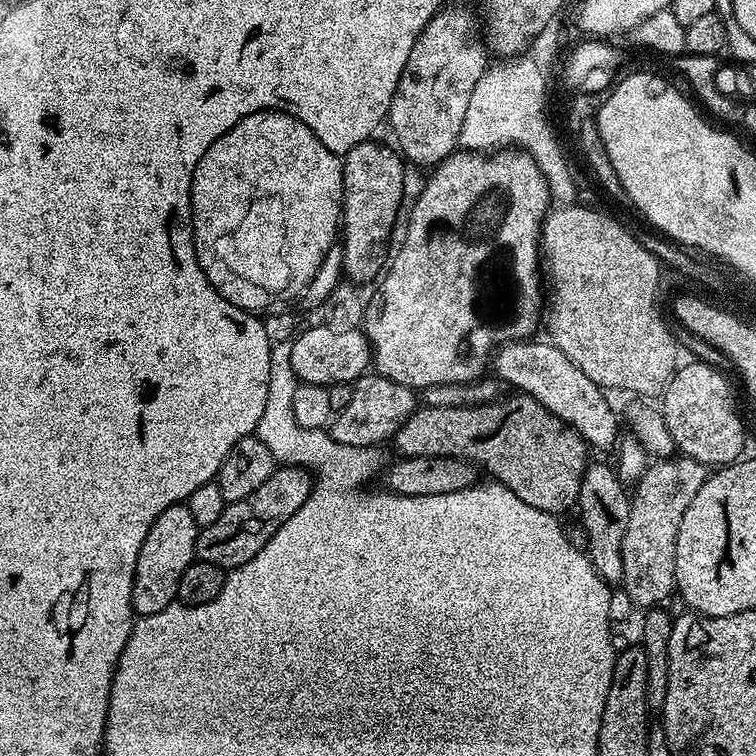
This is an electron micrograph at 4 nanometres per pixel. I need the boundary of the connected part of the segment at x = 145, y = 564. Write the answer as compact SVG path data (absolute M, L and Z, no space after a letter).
M181 502L162 510L158 518L154 518L154 526L150 526L150 534L142 542L142 550L138 550L138 562L134 570L132 583L132 611L137 617L158 614L158 610L166 610L178 594L178 582L182 582L182 574L186 574L186 566L196 559L196 539L200 529L196 527L187 503Z

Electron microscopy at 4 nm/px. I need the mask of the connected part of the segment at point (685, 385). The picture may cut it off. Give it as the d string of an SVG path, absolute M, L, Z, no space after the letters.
M688 364L677 367L672 381L662 393L662 413L669 428L670 437L683 455L689 456L705 466L727 466L735 464L745 455L744 420L736 409L736 396L732 393L732 384L712 364Z

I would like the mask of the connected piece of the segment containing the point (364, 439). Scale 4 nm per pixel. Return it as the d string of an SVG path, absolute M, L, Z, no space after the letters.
M365 374L352 384L350 402L346 410L335 413L330 431L335 440L348 446L380 446L383 440L391 441L395 437L398 429L412 417L417 407L417 393L409 385L399 384L379 374Z

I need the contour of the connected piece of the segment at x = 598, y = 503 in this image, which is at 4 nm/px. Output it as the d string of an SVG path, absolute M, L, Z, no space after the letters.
M589 463L580 483L578 513L584 523L584 536L588 539L586 555L592 561L592 569L603 578L609 586L619 585L622 581L622 534L626 534L626 522L630 507L630 496L625 485L617 476L611 463Z

